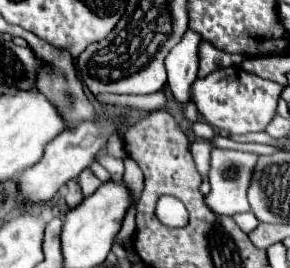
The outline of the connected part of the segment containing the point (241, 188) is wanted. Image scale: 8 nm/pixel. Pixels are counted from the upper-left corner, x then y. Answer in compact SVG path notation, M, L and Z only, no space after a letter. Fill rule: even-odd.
M212 147L212 167L210 167L210 173L208 173L212 191L206 195L206 205L210 205L210 209L214 209L216 213L224 213L224 215L250 211L246 193L248 193L248 187L250 187L252 173L254 173L254 167L258 163L258 157L260 157L258 153Z

